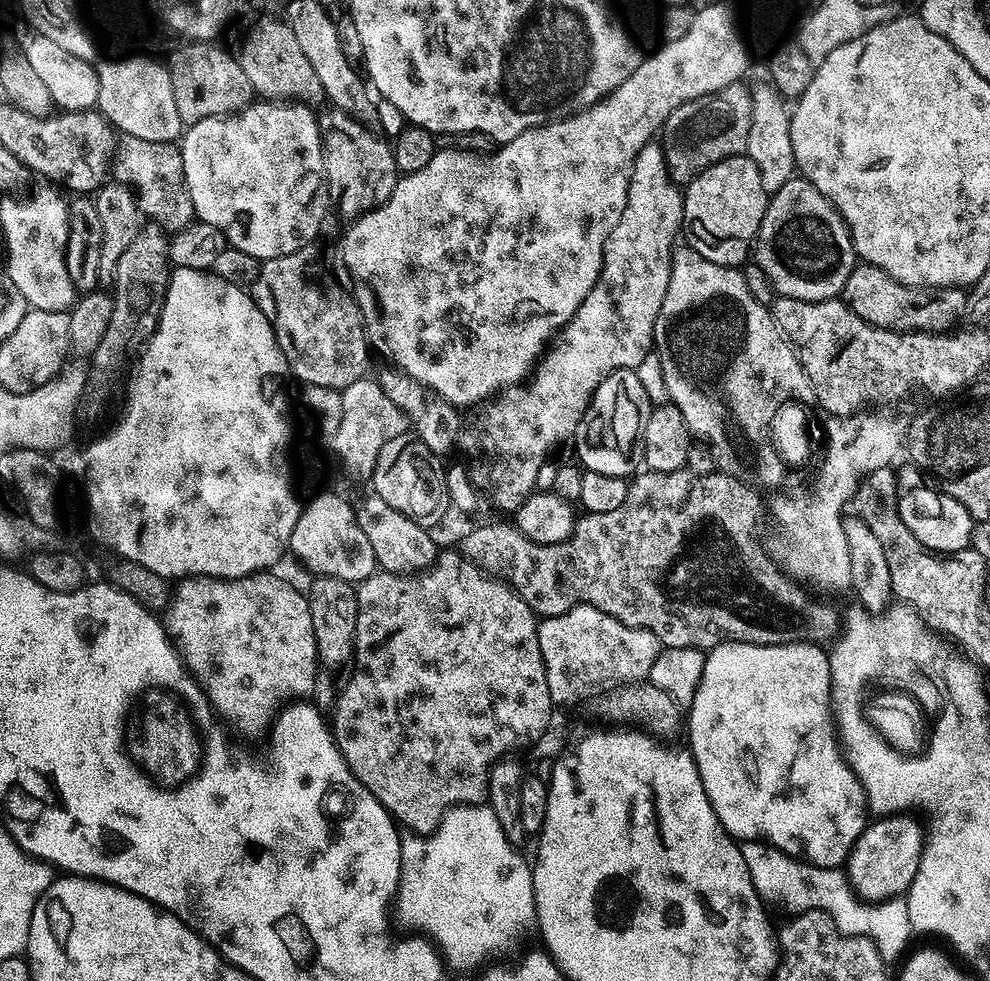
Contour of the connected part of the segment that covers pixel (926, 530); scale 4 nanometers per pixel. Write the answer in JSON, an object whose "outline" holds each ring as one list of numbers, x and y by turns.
{"outline":[[911,471,902,476,903,487,905,484,908,489,905,492,903,489,898,496,898,515,902,518,902,522,914,534,914,538,918,538,920,545,933,554,963,552,973,543,974,521,966,506,962,506,962,502,950,498,946,493,937,491,935,487,932,489,920,484,921,473]]}

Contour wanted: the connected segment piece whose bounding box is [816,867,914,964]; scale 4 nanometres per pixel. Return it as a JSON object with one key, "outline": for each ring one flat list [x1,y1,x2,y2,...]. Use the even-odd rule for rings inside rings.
{"outline":[[816,867,816,872,820,872,820,876,824,876,824,911,828,908,848,908,848,928,844,928,844,924,840,924,840,920,832,920,839,932,847,936,870,937,878,946,879,956,886,964,892,964,892,961,896,959,899,961,903,957,902,952,914,934,907,901,873,902,861,900,849,885,840,886,842,874,839,869]]}

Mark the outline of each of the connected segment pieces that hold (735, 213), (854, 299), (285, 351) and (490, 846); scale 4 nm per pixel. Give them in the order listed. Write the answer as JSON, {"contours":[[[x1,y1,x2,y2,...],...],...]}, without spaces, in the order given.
{"contours":[[[747,154,714,162,714,166,687,181,683,194,683,227,686,232,688,228,687,247,725,269,740,268,753,251,762,218,768,209,770,193,762,186,758,166,754,166]],[[857,263,852,269,842,299,858,318,879,328,889,328,892,332,934,332,947,333,970,308,970,296,964,288,911,288,886,274,878,266]],[[315,247,299,248,294,254,282,254,275,256,269,260,263,261,260,265,260,273,258,278,252,284,250,295,255,300,257,306,262,310,262,314,272,323,272,329,276,335,278,346,282,350,282,354,288,363,288,371,293,377,300,379,301,385,313,384,314,386,328,386,330,388,339,388,343,390,346,386,350,386,352,382,358,382,365,379,368,368,368,332,364,329,364,316,360,313,360,308,356,305,356,300,335,280,334,277,328,276,326,269,320,265,320,260,316,257]],[[457,806,448,809,444,814,444,819,436,831,428,833,427,836,417,836,408,834,400,842,400,916,408,924,413,924,413,929,427,934,434,941,437,949,445,957,453,956,456,960,465,960,468,964,483,965,491,952,499,950,503,944,508,944,526,924,531,925,536,918,536,903,534,902,534,886,532,885,532,864,524,861,524,856,520,853,521,849,517,845,507,840,507,835,499,825,498,818,495,817,494,810,488,806]]]}

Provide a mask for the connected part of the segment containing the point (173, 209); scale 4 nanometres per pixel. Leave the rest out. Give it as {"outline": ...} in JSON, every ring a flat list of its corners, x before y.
{"outline":[[129,136,119,145,114,176,135,190,145,217,161,224,168,234,180,232,193,223,196,211,188,193,182,154,175,143,142,141]]}

